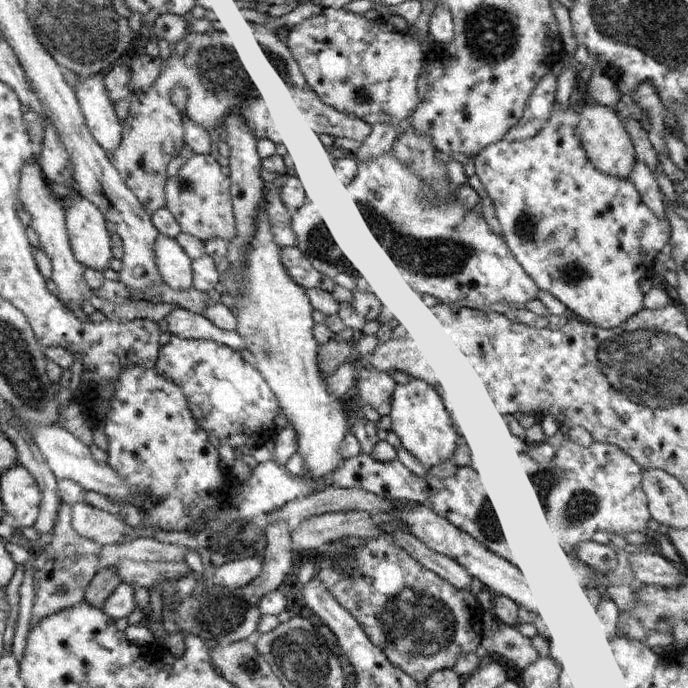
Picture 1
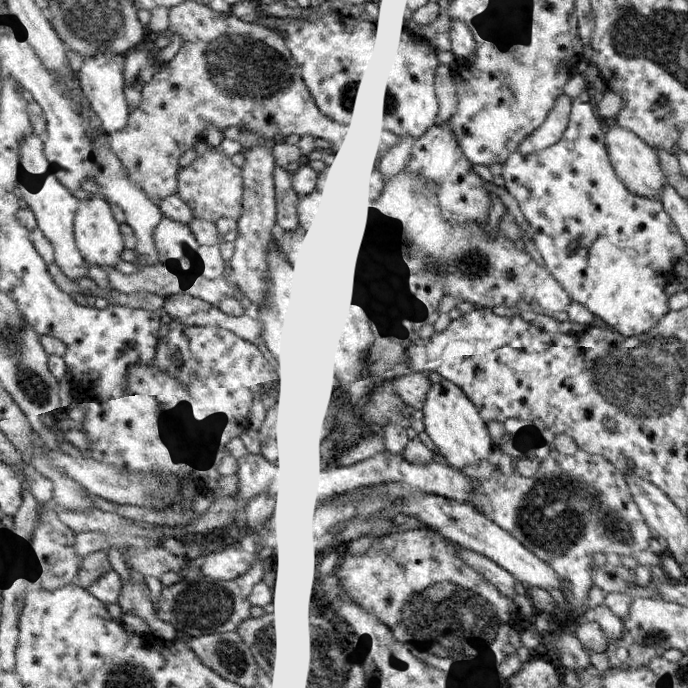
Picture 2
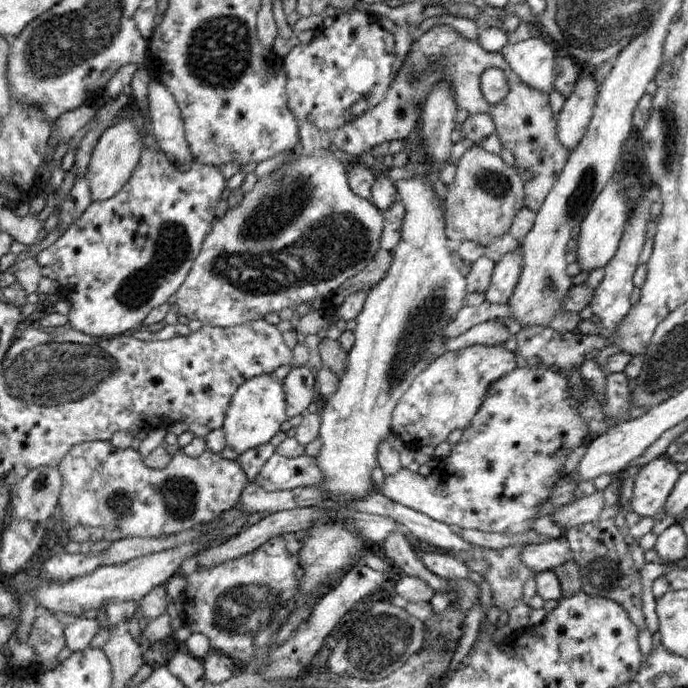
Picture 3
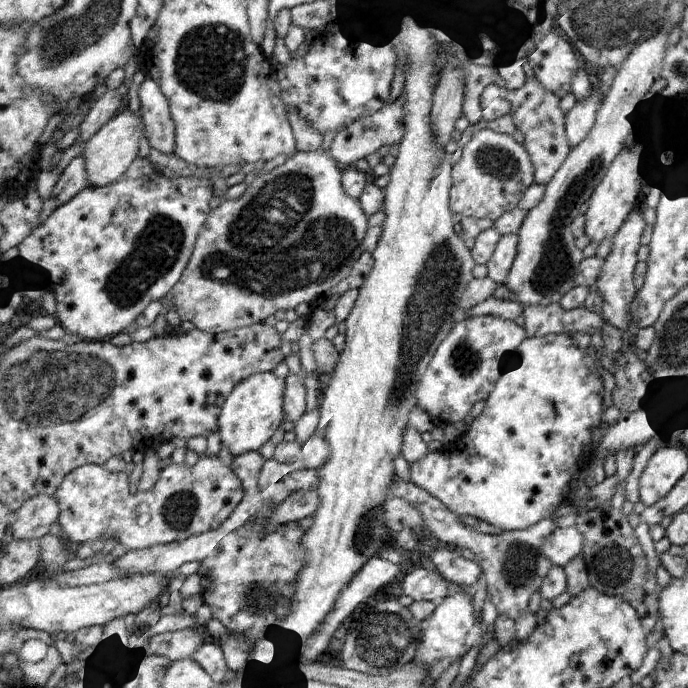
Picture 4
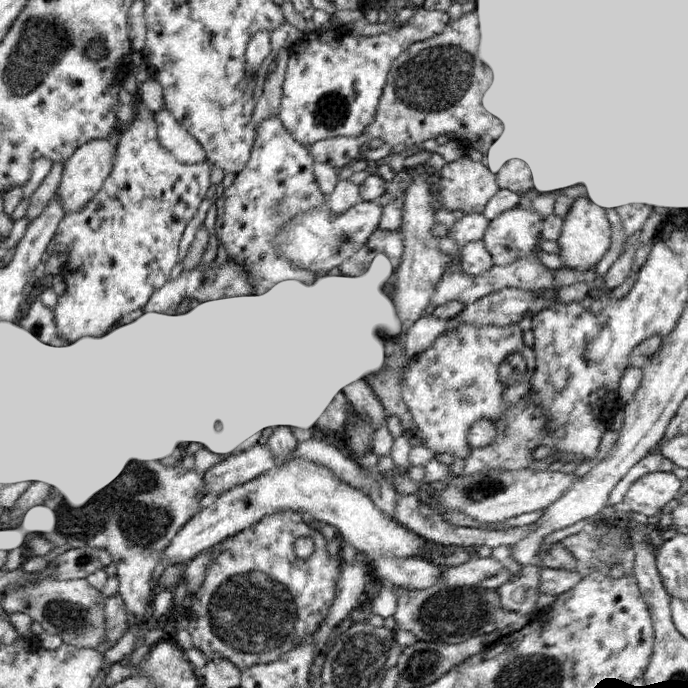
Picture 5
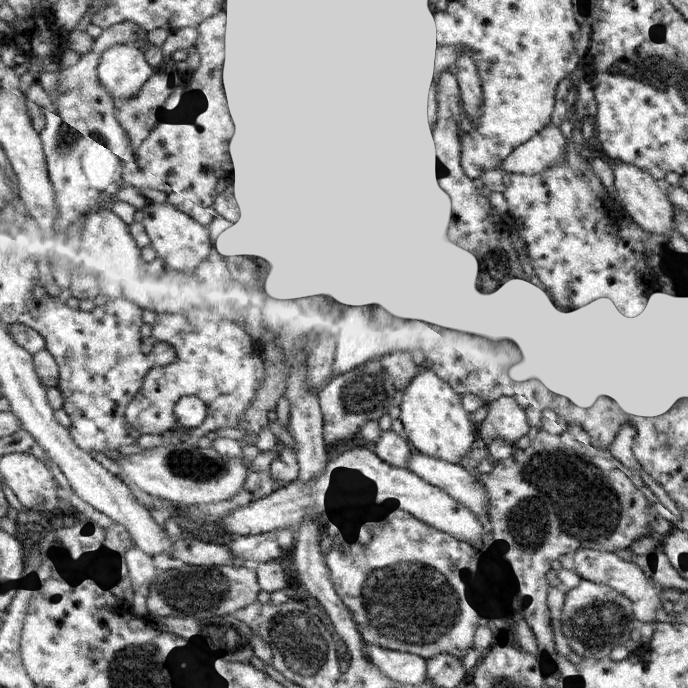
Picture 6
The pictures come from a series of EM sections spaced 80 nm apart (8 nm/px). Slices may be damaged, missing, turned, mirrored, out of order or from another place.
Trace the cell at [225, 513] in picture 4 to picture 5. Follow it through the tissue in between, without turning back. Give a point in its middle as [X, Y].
[118, 500]

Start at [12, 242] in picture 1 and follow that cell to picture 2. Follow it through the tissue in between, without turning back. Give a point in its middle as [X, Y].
[99, 345]

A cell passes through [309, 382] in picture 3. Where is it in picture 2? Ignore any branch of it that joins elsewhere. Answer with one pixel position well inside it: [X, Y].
[410, 390]

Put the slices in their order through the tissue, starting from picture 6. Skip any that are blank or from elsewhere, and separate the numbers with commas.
6, 5, 2, 1, 3, 4

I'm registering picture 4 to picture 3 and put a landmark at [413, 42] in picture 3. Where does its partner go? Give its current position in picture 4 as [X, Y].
[416, 54]

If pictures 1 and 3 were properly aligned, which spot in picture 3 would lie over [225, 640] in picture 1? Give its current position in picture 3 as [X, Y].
[456, 620]

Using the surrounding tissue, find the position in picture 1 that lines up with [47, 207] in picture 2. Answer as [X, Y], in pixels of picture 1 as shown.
[42, 217]

